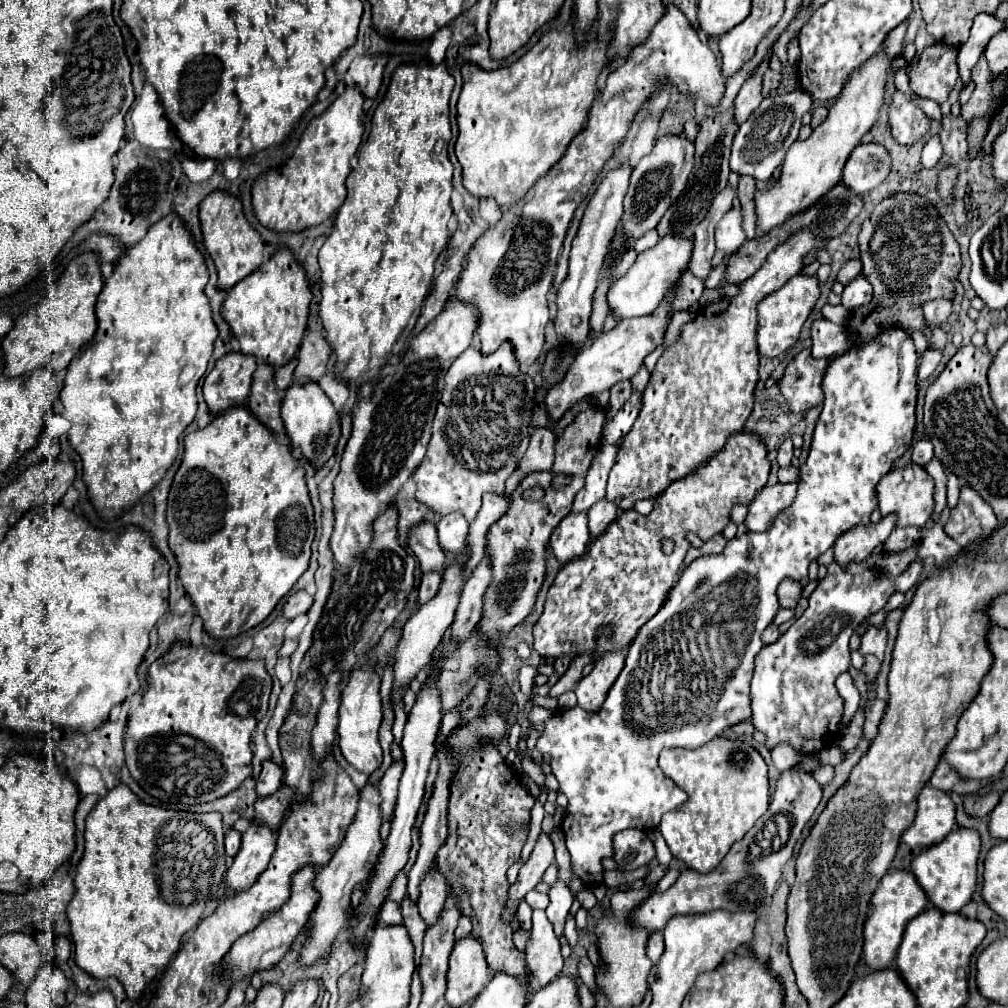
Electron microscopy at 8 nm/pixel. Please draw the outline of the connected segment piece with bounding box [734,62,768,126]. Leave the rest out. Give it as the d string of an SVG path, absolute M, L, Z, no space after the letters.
M764 62L756 74L744 82L744 86L740 88L738 96L734 98L734 122L740 126L762 102L762 94L760 94L760 80L762 74L768 70L768 62Z

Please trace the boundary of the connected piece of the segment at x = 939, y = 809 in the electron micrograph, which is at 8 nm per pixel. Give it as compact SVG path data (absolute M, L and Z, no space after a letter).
M924 786L918 794L918 812L914 822L902 832L902 842L910 848L942 842L956 826L956 808L944 790Z

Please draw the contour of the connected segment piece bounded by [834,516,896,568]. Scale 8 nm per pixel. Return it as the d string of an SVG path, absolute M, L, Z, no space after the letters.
M884 516L878 524L868 524L866 528L852 528L846 536L840 536L834 544L834 560L846 568L850 562L864 562L872 550L886 542L892 528L896 526L896 516Z

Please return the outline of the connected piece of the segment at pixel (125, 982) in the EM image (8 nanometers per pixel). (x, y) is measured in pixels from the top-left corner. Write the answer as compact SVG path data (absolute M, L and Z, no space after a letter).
M118 784L104 798L100 798L96 802L96 806L92 808L92 812L86 818L86 848L84 848L84 856L82 856L82 860L76 868L76 876L74 876L76 894L74 894L72 902L68 904L68 920L70 920L72 938L74 938L74 946L76 946L76 964L92 978L104 980L104 978L112 976L112 978L120 980L130 1000L146 998L146 994L152 992L156 982L160 980L158 976L172 962L174 954L178 954L180 944L182 944L182 936L200 922L200 918L204 916L208 906L216 900L216 892L224 880L224 872L226 872L224 824L222 824L222 816L218 816L218 812L192 814L192 812L176 812L176 810L164 810L158 806L148 806L148 804L140 802L138 796L126 784Z

